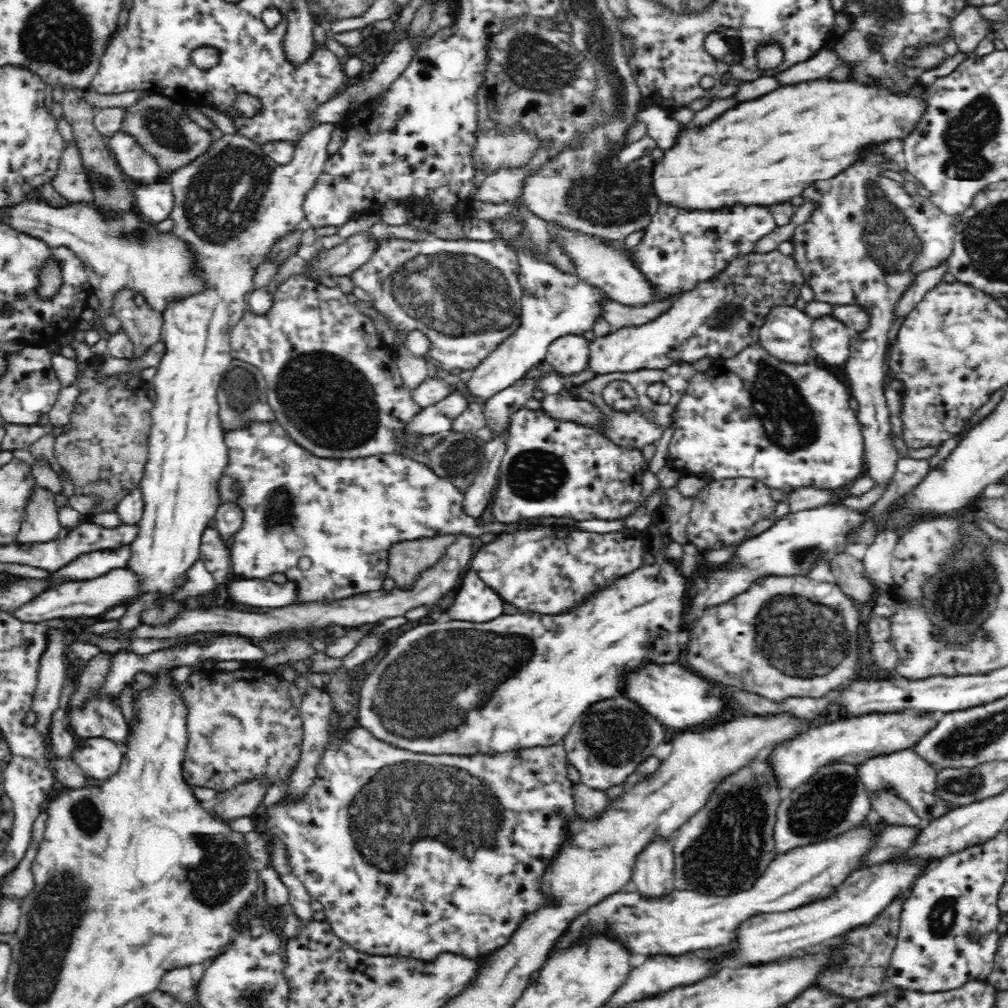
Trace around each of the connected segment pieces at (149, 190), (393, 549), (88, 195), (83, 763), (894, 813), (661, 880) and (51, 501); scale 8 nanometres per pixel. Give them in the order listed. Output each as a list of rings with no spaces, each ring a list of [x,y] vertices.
[[[166,176],[156,178],[156,181],[148,184],[137,183],[134,196],[135,208],[143,219],[158,224],[169,218],[174,195],[172,185]]]
[[[455,533],[395,542],[387,550],[387,575],[394,580],[395,587],[410,590],[416,576],[441,560],[455,542]]]
[[[70,142],[59,159],[56,174],[50,180],[54,192],[58,192],[68,205],[90,203],[92,200],[92,191],[81,158],[76,142]]]
[[[84,737],[74,748],[71,758],[86,772],[86,776],[98,780],[108,779],[120,770],[124,747],[102,737]]]
[[[880,794],[871,801],[873,815],[891,825],[900,825],[910,828],[923,827],[927,820],[920,818],[909,804],[895,796]]]
[[[654,835],[644,846],[644,850],[638,852],[631,870],[631,880],[636,888],[644,895],[660,896],[675,888],[673,881],[673,868],[675,867],[675,855],[672,838],[664,835]]]
[[[36,486],[15,538],[17,546],[32,546],[58,538],[62,526],[55,505],[56,496],[50,489]]]

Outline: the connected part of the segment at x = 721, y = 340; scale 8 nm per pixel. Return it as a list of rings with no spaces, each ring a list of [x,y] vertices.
[[[777,248],[765,254],[739,255],[714,279],[698,283],[692,290],[680,293],[656,318],[644,324],[620,327],[604,336],[596,335],[589,342],[587,369],[596,374],[632,372],[646,368],[664,369],[682,362],[692,364],[705,357],[728,359],[758,341],[760,327],[771,308],[779,304],[794,305],[804,284],[802,271],[797,267],[795,259],[792,255],[784,256]]]

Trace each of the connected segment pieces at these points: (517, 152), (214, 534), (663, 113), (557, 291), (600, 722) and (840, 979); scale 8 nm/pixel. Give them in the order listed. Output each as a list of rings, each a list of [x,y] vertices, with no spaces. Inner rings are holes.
[[[492,127],[477,135],[476,168],[485,170],[486,174],[502,167],[525,165],[539,149],[536,137],[521,131],[500,134]]]
[[[206,527],[201,534],[200,555],[202,564],[210,572],[214,579],[214,585],[228,586],[238,576],[231,570],[231,551],[229,546],[220,538],[218,531]]]
[[[658,105],[650,106],[634,116],[634,123],[646,126],[650,138],[656,140],[658,148],[670,148],[672,140],[676,138],[676,120],[668,116],[669,110]]]
[[[506,214],[502,218],[490,220],[495,236],[512,243],[517,256],[517,279],[521,286],[519,325],[510,333],[485,360],[475,366],[470,380],[464,386],[472,399],[486,401],[495,392],[513,385],[538,362],[545,360],[547,346],[556,338],[568,333],[580,333],[591,330],[599,312],[600,299],[606,297],[603,292],[580,280],[574,272],[564,273],[556,266],[540,259],[535,247],[515,247],[524,236],[529,236],[526,226],[514,216]]]
[[[626,698],[600,700],[586,708],[562,740],[569,763],[580,772],[581,783],[606,790],[623,784],[625,778],[656,748],[662,740],[663,725],[654,716]]]
[[[908,888],[906,892],[894,896],[872,922],[856,925],[834,941],[829,941],[817,949],[810,949],[810,953],[824,951],[824,955],[828,956],[828,963],[821,965],[820,972],[817,972],[813,980],[813,987],[827,991],[829,995],[848,999],[863,999],[876,992],[884,992],[888,987],[886,984],[899,933],[900,915],[910,892],[911,889]],[[832,960],[836,960],[836,964]]]

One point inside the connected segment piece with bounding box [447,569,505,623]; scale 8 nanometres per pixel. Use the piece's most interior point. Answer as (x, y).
(475, 602)

